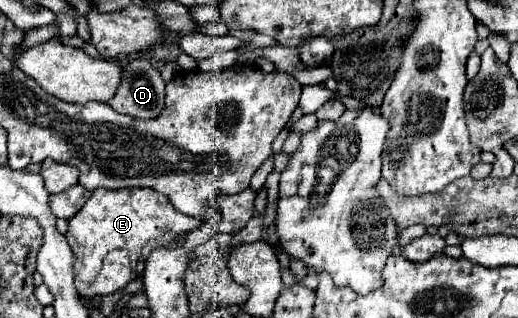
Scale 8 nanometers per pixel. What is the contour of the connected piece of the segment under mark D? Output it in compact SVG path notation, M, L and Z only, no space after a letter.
M127 59L121 65L121 85L109 99L119 113L153 119L161 113L165 99L165 81L147 59Z

